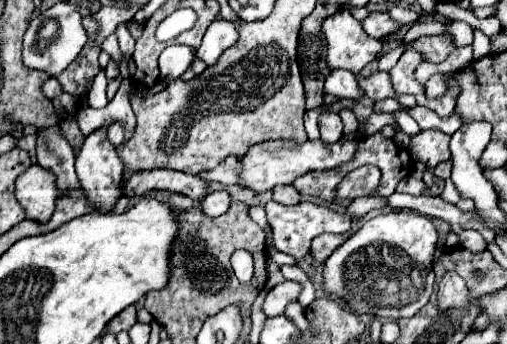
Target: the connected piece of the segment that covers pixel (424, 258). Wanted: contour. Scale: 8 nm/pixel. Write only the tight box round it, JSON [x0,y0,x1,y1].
[322,211,438,321]

